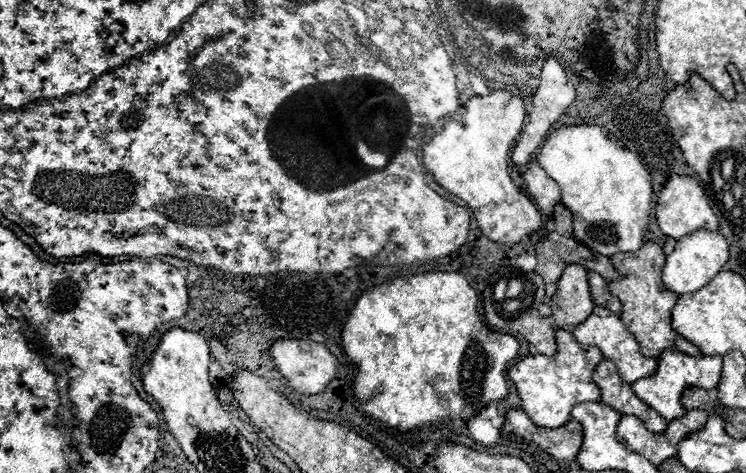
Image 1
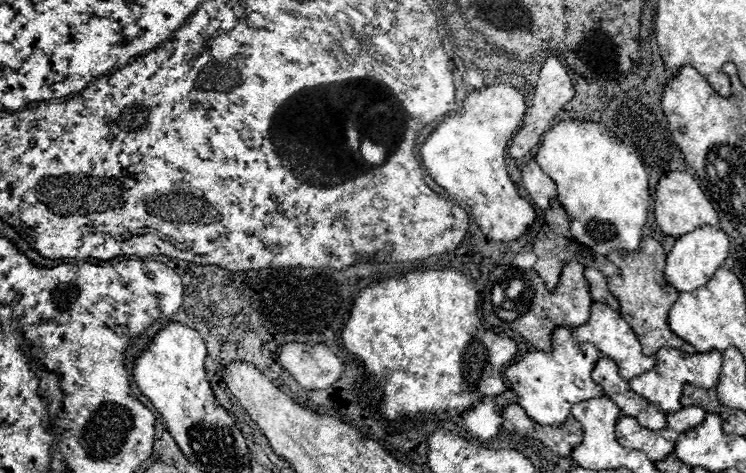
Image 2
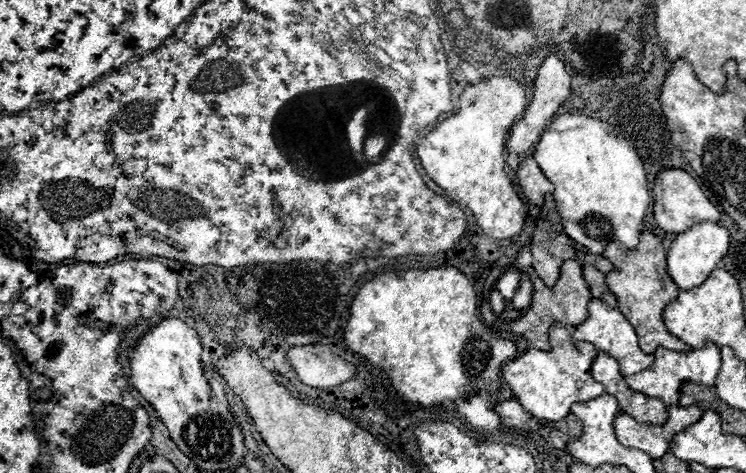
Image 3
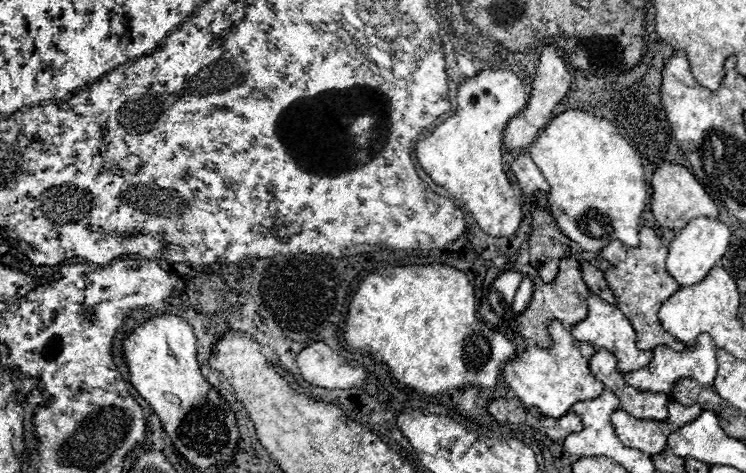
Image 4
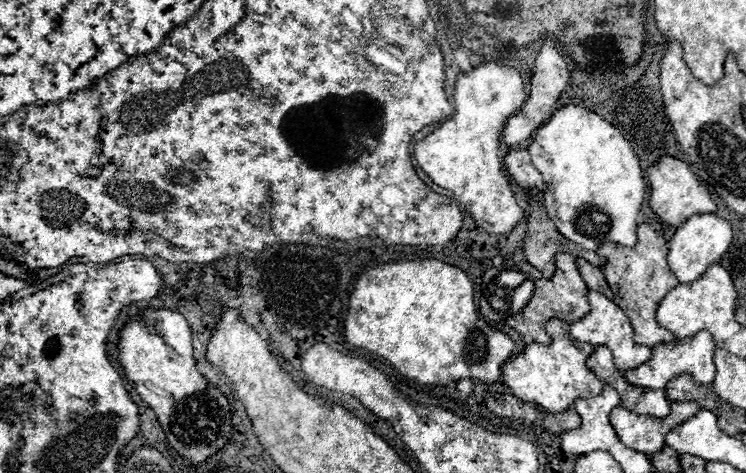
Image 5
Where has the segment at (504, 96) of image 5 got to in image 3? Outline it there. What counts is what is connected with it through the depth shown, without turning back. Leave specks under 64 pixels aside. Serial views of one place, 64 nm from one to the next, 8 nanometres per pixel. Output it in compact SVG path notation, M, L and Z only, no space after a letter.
M486 76L478 84L464 86L458 112L440 122L416 148L426 174L444 188L454 202L472 210L476 224L486 236L496 240L518 236L528 216L524 202L504 170L506 134L512 122L522 116L526 104L526 92L514 78Z

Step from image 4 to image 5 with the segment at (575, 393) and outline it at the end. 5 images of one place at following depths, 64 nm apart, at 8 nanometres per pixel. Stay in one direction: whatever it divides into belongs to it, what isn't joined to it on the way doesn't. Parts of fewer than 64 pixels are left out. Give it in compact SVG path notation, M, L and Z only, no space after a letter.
M560 318L549 320L546 330L552 336L552 344L528 344L516 358L504 364L502 378L516 398L520 398L522 402L534 402L536 406L556 414L570 408L576 398L598 396L604 384L586 366L586 358L594 352L594 346L574 340L568 332L568 324Z

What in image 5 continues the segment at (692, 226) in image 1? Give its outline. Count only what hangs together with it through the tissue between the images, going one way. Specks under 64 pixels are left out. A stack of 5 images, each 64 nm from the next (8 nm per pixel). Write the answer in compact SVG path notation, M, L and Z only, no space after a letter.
M662 156L648 170L648 182L650 182L650 208L674 228L678 228L682 220L686 220L692 214L714 214L718 210L708 188L700 184L696 174L690 170L690 166L684 160Z

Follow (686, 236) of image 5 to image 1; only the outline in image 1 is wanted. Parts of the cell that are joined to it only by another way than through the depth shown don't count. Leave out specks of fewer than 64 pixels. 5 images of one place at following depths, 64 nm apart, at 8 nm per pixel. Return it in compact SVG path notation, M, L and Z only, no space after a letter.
M696 230L692 234L682 236L676 240L674 252L666 256L666 264L662 268L662 282L668 286L672 292L678 296L696 292L704 288L728 262L728 242L720 232L710 232L710 230Z

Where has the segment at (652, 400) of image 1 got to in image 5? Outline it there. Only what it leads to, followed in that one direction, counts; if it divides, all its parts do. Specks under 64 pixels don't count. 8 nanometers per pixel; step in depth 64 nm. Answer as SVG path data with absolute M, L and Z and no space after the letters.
M700 330L696 336L690 336L690 338L682 338L668 344L656 344L652 348L652 358L648 360L648 364L642 364L640 368L632 368L632 372L624 372L624 378L634 386L642 386L650 390L662 390L676 374L682 374L682 372L690 374L700 384L712 384L716 374L714 350L716 350L716 344L712 334L708 330Z

